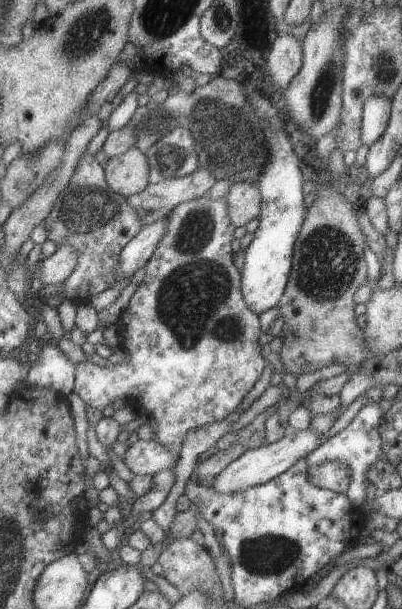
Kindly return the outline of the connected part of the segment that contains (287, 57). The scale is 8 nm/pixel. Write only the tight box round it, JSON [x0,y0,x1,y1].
[265,35,302,89]

